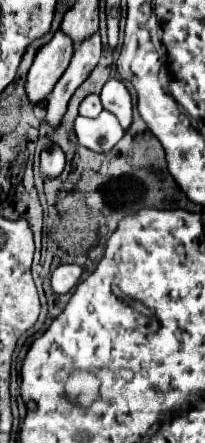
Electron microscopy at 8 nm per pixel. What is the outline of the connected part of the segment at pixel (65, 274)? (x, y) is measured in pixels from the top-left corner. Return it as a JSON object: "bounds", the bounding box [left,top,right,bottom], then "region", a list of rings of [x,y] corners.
{"bounds":[52,264,82,290],"region":[[[64,264],[52,272],[52,288],[54,290],[72,290],[82,276],[82,266]]]}

